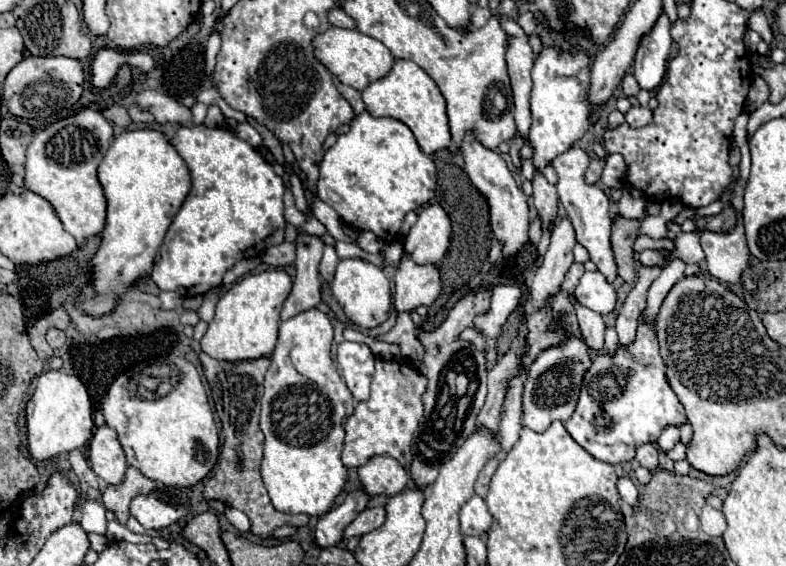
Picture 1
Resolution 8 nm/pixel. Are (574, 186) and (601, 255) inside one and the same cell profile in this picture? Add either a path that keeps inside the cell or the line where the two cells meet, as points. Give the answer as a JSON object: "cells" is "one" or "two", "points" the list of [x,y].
{"cells":"one","points":[[604,244]]}

